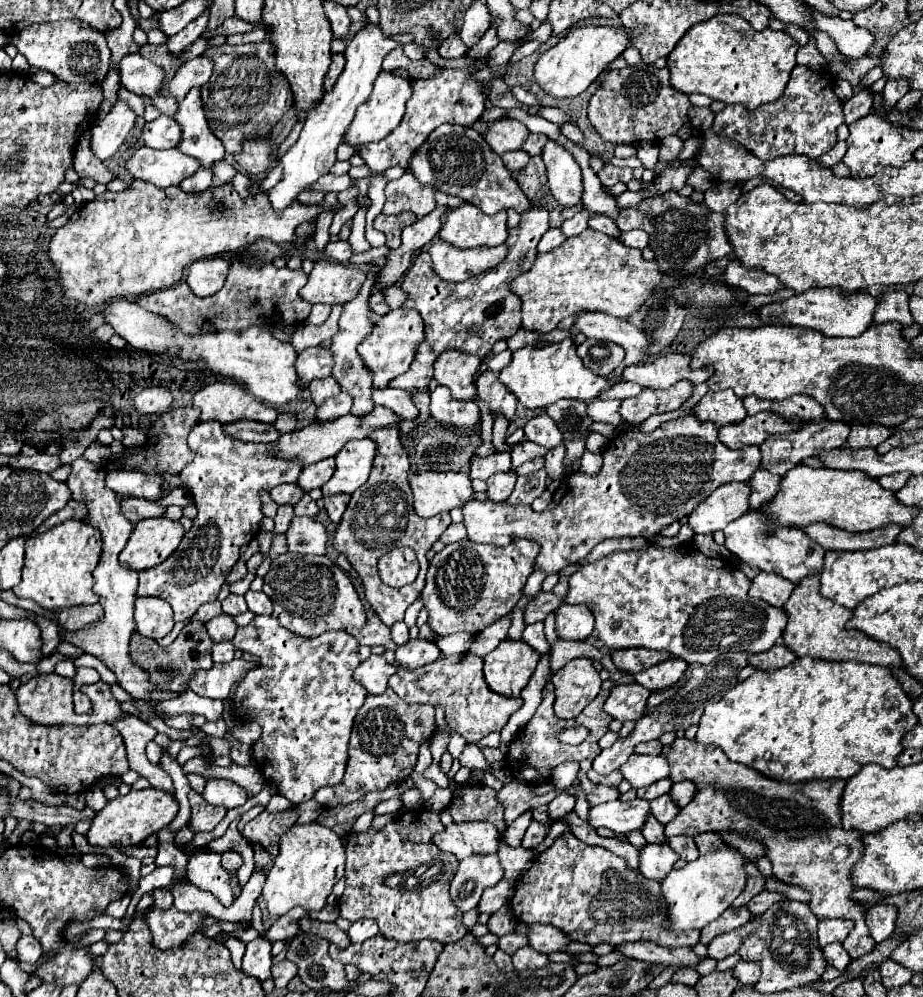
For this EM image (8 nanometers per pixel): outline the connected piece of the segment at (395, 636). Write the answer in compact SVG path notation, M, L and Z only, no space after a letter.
M404 621L394 623L392 629L390 629L390 633L392 633L392 641L394 641L396 645L402 645L402 643L408 641L408 627L406 627Z

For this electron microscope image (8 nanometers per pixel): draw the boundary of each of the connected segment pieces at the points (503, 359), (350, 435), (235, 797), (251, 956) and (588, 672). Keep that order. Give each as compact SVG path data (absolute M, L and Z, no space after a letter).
M506 349L506 351L502 351L502 353L490 353L490 355L486 355L484 361L486 361L488 369L492 369L492 371L498 373L498 371L510 361L510 355L512 355L512 351Z
M374 405L374 409L362 417L356 417L356 415L346 415L346 417L338 417L336 421L312 421L310 425L302 427L302 429L296 429L292 433L286 433L282 435L276 445L280 449L280 455L282 457L298 457L304 465L310 465L310 463L316 463L316 461L322 461L326 457L334 457L342 445L350 439L364 439L368 437L372 431L376 429L386 429L386 427L400 427L400 417L392 411L392 409L386 409L382 405Z
M208 779L202 791L202 797L212 805L222 805L226 809L240 807L246 803L246 791L234 781L226 779Z
M258 937L250 943L246 943L246 953L244 953L244 963L242 969L250 975L254 975L258 981L270 979L272 973L272 943L266 941L264 937Z
M578 657L568 661L554 677L556 687L554 713L560 719L572 719L598 695L602 679L592 665L592 659Z

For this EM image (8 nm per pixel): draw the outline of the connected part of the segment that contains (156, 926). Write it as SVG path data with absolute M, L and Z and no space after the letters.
M150 907L146 921L150 923L154 945L158 949L172 949L172 947L178 947L190 933L200 929L202 917L204 913L198 913L198 911L182 913L174 907L168 911Z

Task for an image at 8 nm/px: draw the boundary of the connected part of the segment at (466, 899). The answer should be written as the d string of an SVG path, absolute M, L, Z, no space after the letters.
M498 855L468 857L460 861L458 871L450 883L450 895L460 911L470 911L478 905L482 891L500 883L504 871L498 863Z

